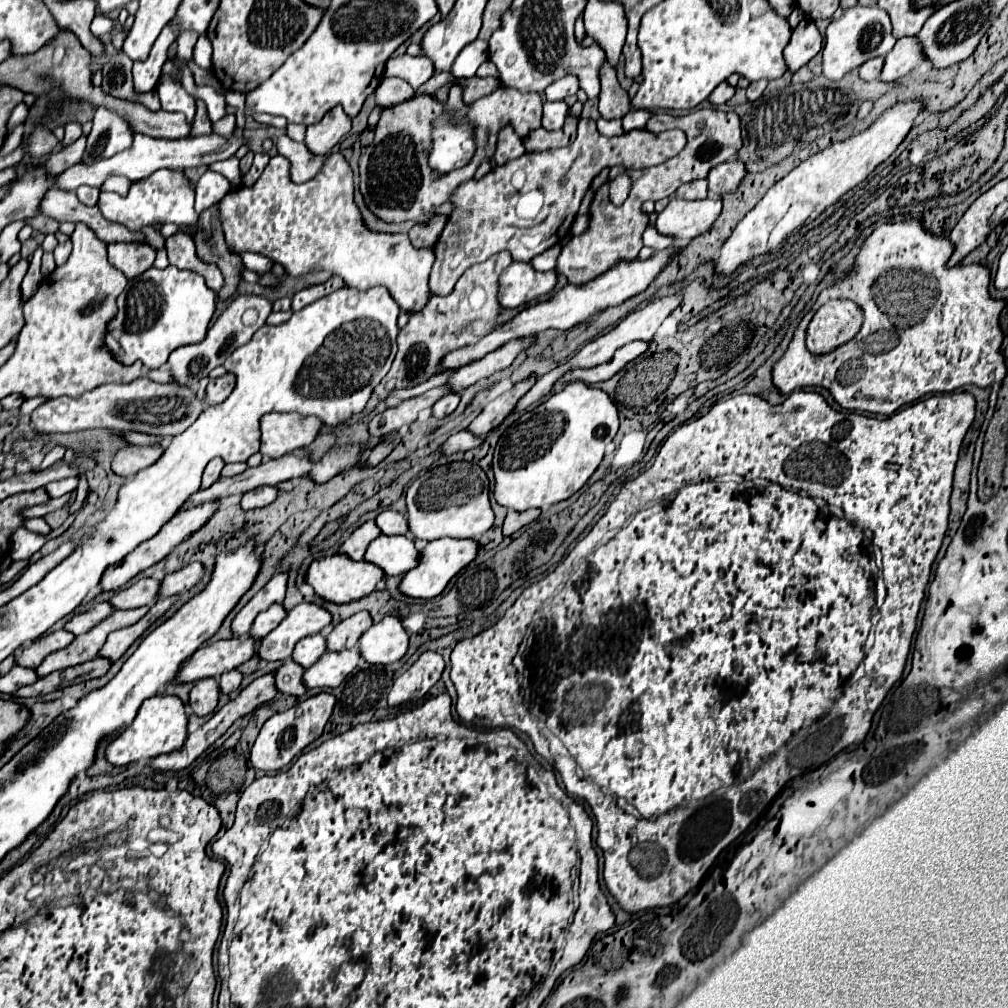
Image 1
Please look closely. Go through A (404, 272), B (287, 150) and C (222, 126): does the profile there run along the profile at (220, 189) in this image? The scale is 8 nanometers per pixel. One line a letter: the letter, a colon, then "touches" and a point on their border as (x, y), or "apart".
A: touches (223, 198)
B: apart
C: apart

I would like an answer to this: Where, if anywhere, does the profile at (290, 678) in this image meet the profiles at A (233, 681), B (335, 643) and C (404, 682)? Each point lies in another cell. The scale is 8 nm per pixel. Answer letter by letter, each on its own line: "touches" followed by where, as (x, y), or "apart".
A: apart
B: apart
C: apart

